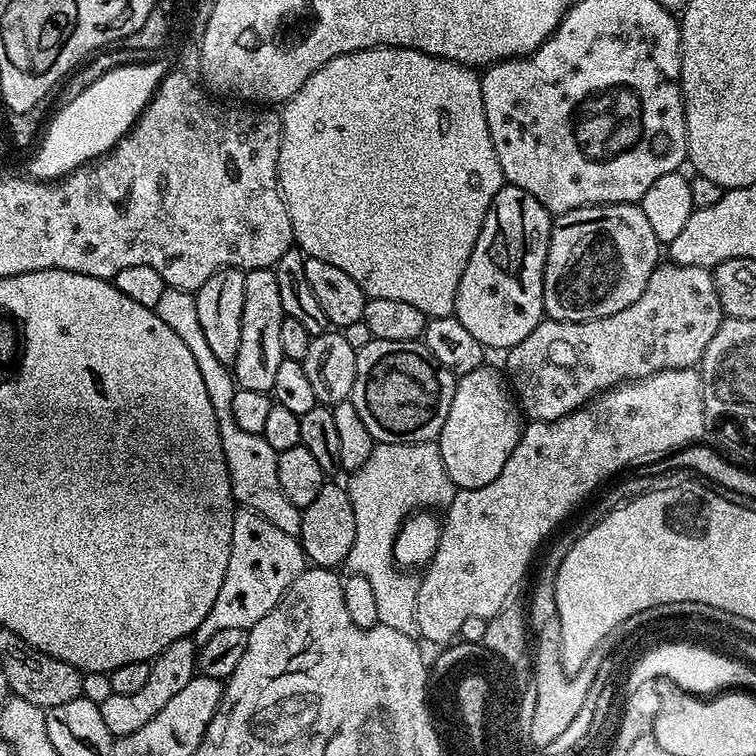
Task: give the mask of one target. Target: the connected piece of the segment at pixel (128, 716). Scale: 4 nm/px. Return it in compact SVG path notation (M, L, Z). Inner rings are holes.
M195 639L170 642L170 646L166 646L166 650L162 650L162 654L158 654L155 660L151 661L150 678L146 686L138 690L138 694L112 694L100 704L106 730L110 730L113 738L134 734L134 730L146 726L146 722L150 722L150 718L154 718L154 714L158 714L158 710L162 710L162 706L166 706L166 702L170 702L174 694L178 694L178 690L186 690L186 682L190 682L198 672L197 651Z

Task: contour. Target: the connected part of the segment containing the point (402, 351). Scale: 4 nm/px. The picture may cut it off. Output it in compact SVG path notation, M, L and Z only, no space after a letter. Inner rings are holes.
M371 340L356 352L356 373L351 402L376 444L427 444L443 429L457 377L420 340Z

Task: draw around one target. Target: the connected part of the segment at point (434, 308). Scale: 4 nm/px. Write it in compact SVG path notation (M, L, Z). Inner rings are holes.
M409 48L358 50L334 58L326 62L326 66L310 74L310 78L306 78L306 82L292 95L291 100L283 105L280 121L284 135L278 154L280 191L284 194L290 214L295 247L305 257L322 258L322 262L330 262L330 266L338 266L338 270L350 274L350 278L354 278L354 282L362 286L365 297L398 298L398 302L407 302L408 305L417 307L429 318L453 315L456 311L458 282L462 282L466 262L470 262L474 242L478 242L486 210L490 210L494 194L498 194L498 190L506 183L498 154L494 154L494 142L490 138L490 126L486 110L482 106L480 76L464 64L455 64Z

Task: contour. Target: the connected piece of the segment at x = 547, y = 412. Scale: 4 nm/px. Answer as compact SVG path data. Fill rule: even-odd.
M661 262L657 264L654 274L650 274L650 282L646 282L646 290L642 290L642 298L638 298L638 302L633 302L631 306L626 306L626 310L618 310L618 314L610 314L606 318L598 318L597 320L583 320L577 324L567 324L564 320L549 320L547 318L540 321L540 324L524 341L518 346L507 349L508 368L506 367L506 377L511 385L512 391L515 393L516 400L519 401L519 406L522 409L523 415L529 421L534 420L557 420L563 416L569 416L571 412L576 412L582 405L588 403L594 396L600 395L602 392L607 392L616 387L618 384L625 383L630 380L640 380L643 376L653 376L656 372L662 370L670 370L671 368L696 368L700 363L702 354L706 350L706 346L710 346L710 338L714 338L714 334L718 334L718 326L720 321L725 319L724 311L718 300L718 290L716 289L716 277L709 269L699 268L698 266L682 266L681 264L673 264L671 262ZM570 346L570 350L576 352L576 346L580 352L578 356L578 376L576 378L556 378L556 382L552 384L528 384L528 370L530 366L542 366L542 362L546 362L550 350L558 352L560 348Z

